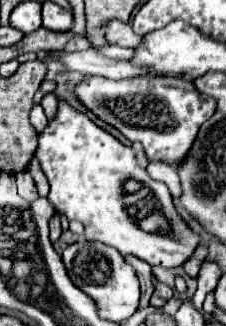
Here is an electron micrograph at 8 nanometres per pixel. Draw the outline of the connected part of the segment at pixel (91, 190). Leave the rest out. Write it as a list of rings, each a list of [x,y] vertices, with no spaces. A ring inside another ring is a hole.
[[[58,100],[58,110],[56,116],[48,122],[48,126],[44,128],[42,134],[38,134],[38,148],[36,148],[36,158],[40,162],[42,172],[46,174],[48,182],[50,182],[50,194],[48,200],[52,202],[54,210],[60,210],[68,220],[80,220],[84,224],[84,236],[86,240],[98,240],[104,242],[108,246],[114,246],[120,250],[122,256],[126,254],[134,254],[142,260],[146,260],[150,266],[162,266],[165,268],[176,268],[180,264],[184,264],[192,252],[196,250],[200,236],[194,234],[192,230],[188,230],[188,226],[182,222],[180,214],[174,210],[172,206],[172,196],[168,192],[168,188],[156,180],[152,180],[146,172],[146,168],[140,168],[136,162],[136,154],[130,146],[122,144],[118,138],[114,138],[112,134],[108,134],[104,128],[100,128],[98,124],[94,124],[86,112],[80,112],[76,108],[72,108],[66,100]],[[128,178],[140,180],[144,186],[148,186],[152,190],[152,196],[158,202],[158,210],[166,220],[166,232],[162,232],[162,228],[158,228],[156,232],[148,232],[140,226],[140,218],[132,216],[128,212],[128,206],[122,200],[122,186]]]

